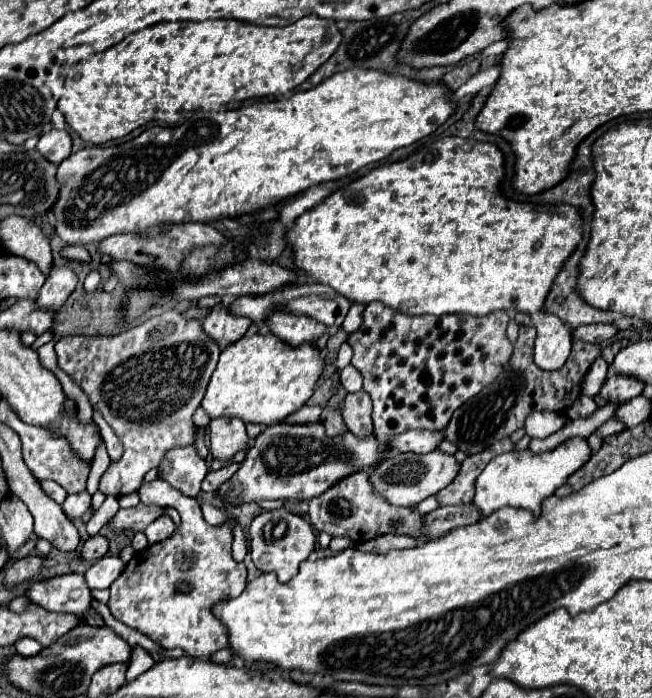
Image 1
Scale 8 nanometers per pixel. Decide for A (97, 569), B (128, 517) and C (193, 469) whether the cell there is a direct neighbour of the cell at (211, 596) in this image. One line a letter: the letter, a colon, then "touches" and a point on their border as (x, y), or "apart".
A: touches (117, 577)
B: touches (151, 504)
C: touches (176, 488)

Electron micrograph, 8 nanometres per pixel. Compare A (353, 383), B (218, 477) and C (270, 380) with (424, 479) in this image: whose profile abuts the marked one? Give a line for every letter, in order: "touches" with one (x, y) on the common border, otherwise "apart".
A: apart
B: apart
C: apart

